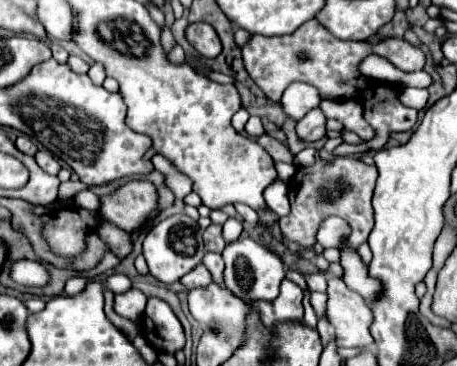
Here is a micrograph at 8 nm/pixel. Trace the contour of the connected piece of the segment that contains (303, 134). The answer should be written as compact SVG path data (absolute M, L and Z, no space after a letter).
M319 108L311 110L303 120L297 122L295 132L305 142L317 142L325 136L325 116Z

